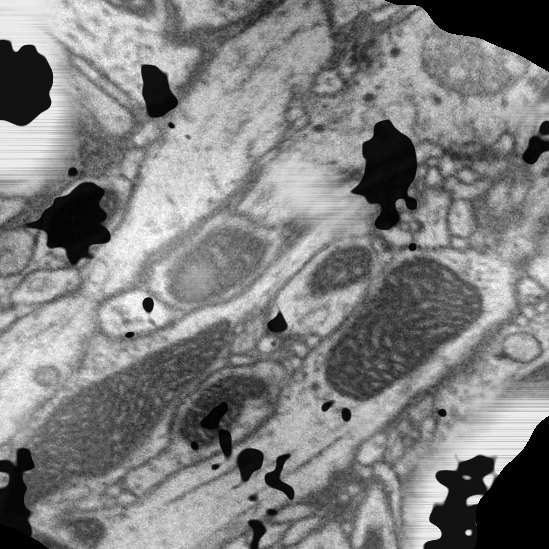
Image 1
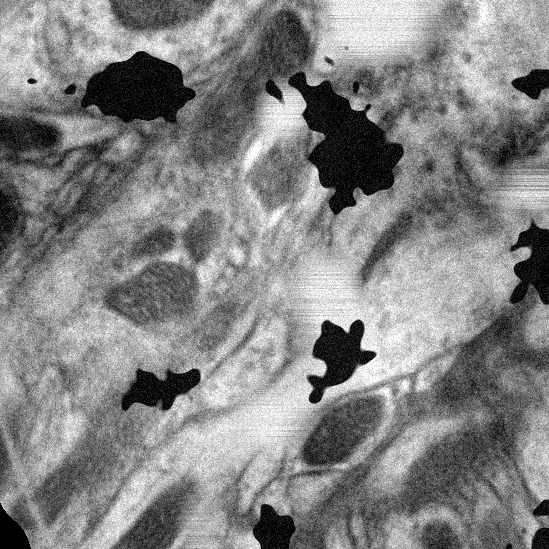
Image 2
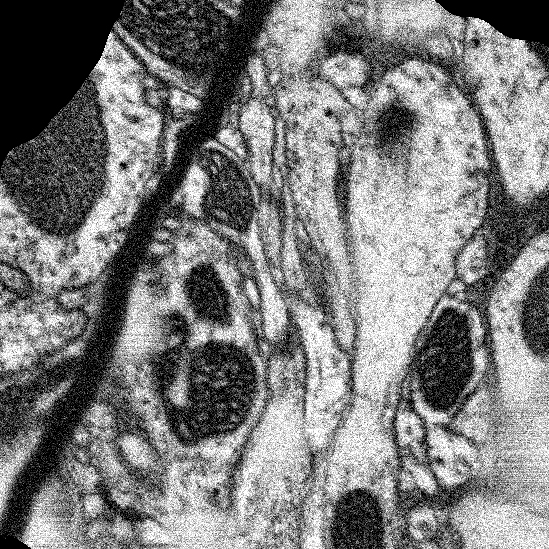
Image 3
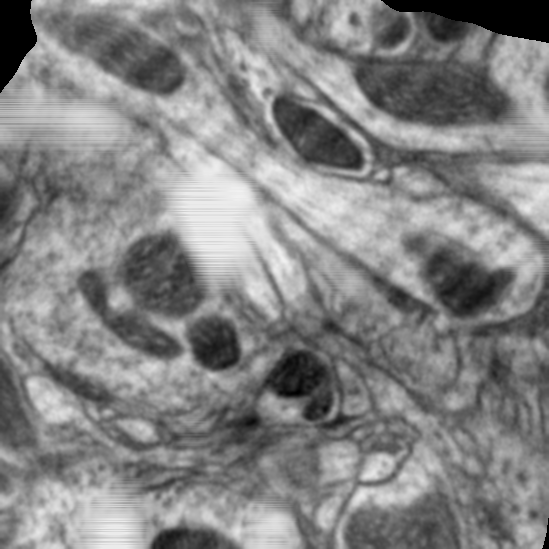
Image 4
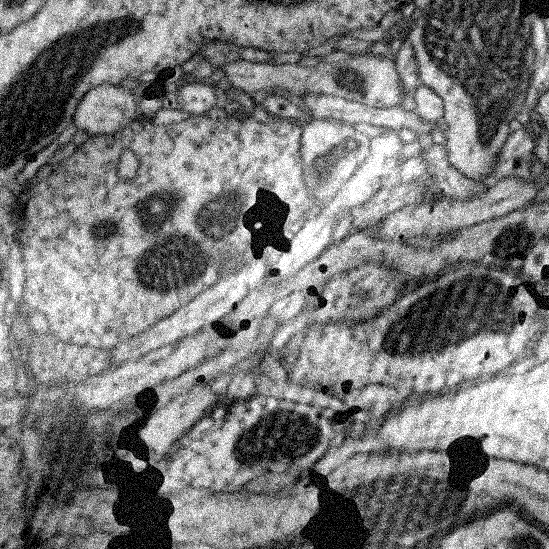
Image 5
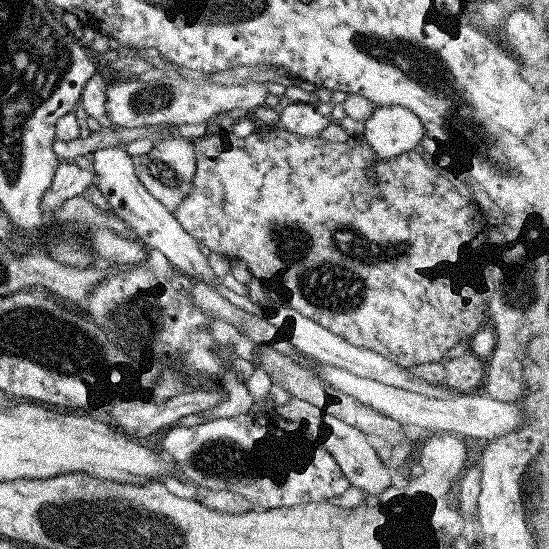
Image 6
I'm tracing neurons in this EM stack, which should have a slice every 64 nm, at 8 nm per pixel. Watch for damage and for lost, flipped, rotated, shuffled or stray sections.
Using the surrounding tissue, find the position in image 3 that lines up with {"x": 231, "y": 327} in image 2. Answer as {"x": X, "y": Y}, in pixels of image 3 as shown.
{"x": 290, "y": 369}

